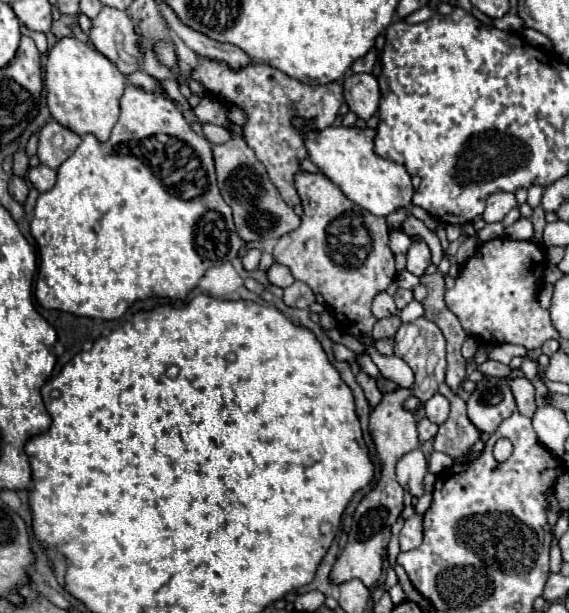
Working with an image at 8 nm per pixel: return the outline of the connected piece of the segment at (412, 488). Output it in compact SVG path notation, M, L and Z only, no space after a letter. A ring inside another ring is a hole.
M413 449L411 453L405 453L397 461L395 471L397 471L397 481L403 489L407 489L415 497L423 495L423 477L427 473L427 461L421 449Z

